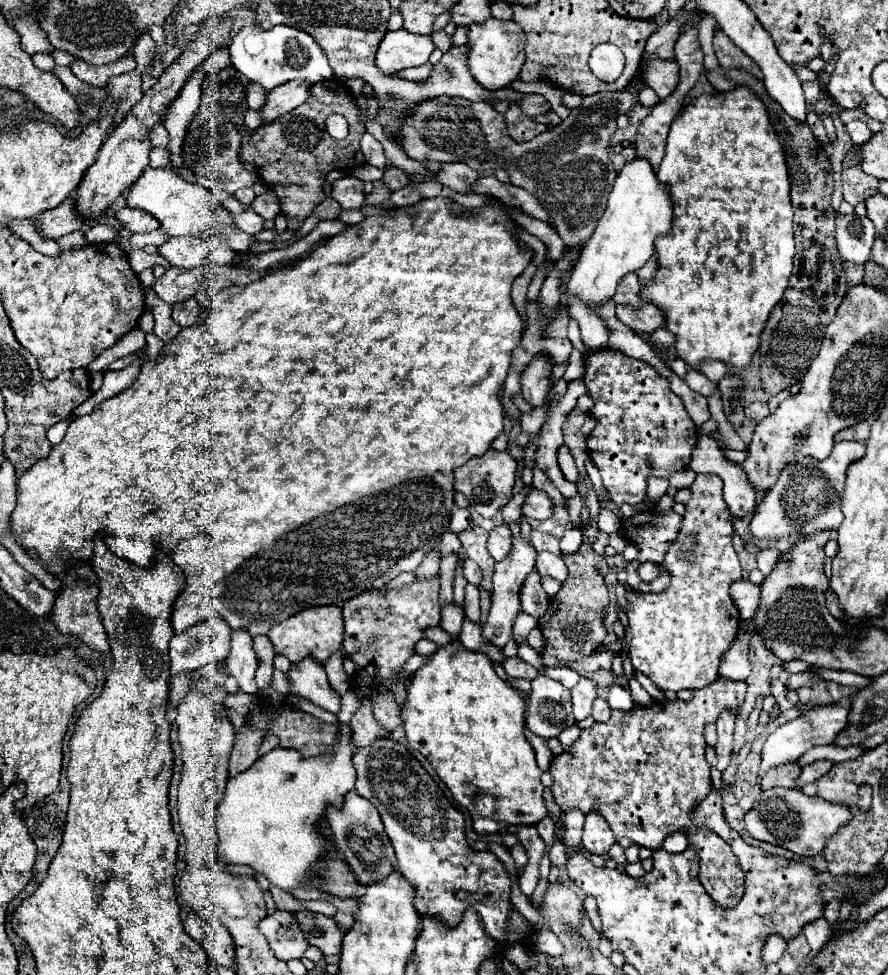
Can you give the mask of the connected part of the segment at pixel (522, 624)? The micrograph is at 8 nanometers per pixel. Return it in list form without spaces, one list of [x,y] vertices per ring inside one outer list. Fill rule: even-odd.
[[[518,612],[516,622],[514,622],[514,640],[516,640],[518,644],[520,644],[520,642],[526,642],[530,630],[536,628],[536,626],[538,626],[538,622],[536,622],[532,616],[528,616],[528,614],[524,614],[524,612]]]

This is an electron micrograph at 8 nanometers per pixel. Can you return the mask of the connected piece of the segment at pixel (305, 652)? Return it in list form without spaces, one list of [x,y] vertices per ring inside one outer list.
[[[334,604],[318,606],[318,608],[306,608],[304,612],[298,612],[290,616],[284,622],[278,622],[268,632],[276,652],[284,654],[290,662],[300,662],[306,656],[314,656],[320,662],[326,662],[330,654],[340,650],[342,636],[344,636],[344,620],[342,620],[342,608]]]

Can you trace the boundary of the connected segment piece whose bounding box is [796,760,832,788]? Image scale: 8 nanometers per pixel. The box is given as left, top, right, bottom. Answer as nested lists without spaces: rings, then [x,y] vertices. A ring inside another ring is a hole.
[[[818,760],[818,762],[812,762],[812,764],[804,766],[802,772],[800,772],[800,776],[798,776],[798,780],[796,780],[796,786],[798,788],[804,788],[806,784],[814,784],[830,768],[832,768],[832,762],[828,762],[828,760]]]

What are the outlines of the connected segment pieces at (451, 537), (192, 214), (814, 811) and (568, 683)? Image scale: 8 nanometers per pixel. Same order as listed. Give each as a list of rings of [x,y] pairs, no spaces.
[[[446,531],[442,535],[443,536],[439,540],[441,557],[453,551],[454,553],[457,553],[457,551],[461,547],[461,542],[460,539],[458,538],[458,535],[450,531]]]
[[[146,168],[142,172],[142,176],[130,186],[130,192],[126,196],[126,204],[132,208],[140,208],[148,214],[152,214],[154,218],[160,220],[160,230],[166,236],[200,236],[204,230],[208,230],[212,226],[212,222],[220,228],[222,232],[222,240],[236,252],[244,252],[248,248],[248,244],[254,240],[252,236],[248,236],[246,232],[242,232],[230,210],[222,208],[214,196],[210,194],[210,190],[206,190],[200,184],[192,184],[186,182],[184,178],[180,178],[178,174],[174,174],[168,168]]]
[[[772,788],[756,798],[754,806],[744,818],[744,824],[750,836],[758,840],[782,846],[798,856],[816,856],[824,850],[828,836],[832,836],[832,832],[836,832],[836,828],[848,820],[850,812],[842,804],[832,804],[818,796],[806,796],[802,790]]]
[[[554,666],[554,668],[546,668],[546,674],[550,676],[550,678],[554,678],[554,680],[558,680],[560,684],[564,684],[566,688],[574,688],[576,684],[578,684],[578,680],[580,680],[580,674],[576,672],[576,670],[572,670],[572,668],[560,668],[560,666]]]

